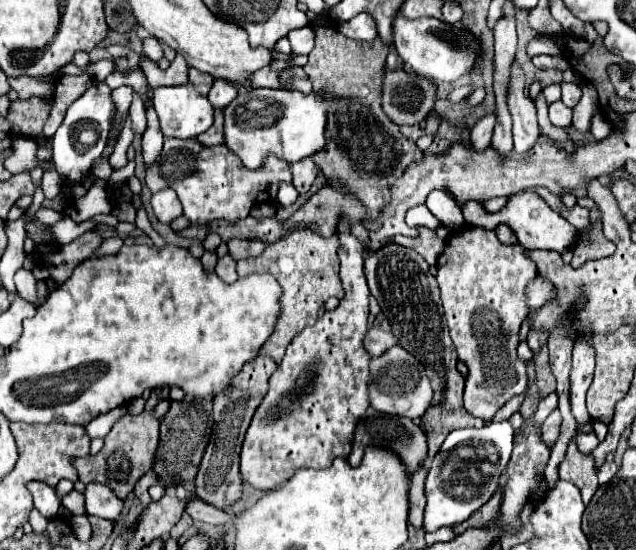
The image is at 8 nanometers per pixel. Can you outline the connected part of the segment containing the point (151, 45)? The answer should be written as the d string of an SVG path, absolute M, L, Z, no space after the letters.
M153 36L143 40L143 52L155 62L164 56L161 43Z

